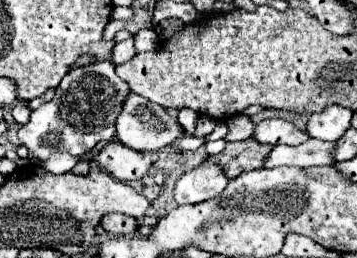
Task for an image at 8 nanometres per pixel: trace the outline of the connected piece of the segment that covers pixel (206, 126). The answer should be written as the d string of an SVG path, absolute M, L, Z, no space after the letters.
M199 116L197 118L197 136L205 136L205 134L211 134L211 130L215 128L215 120L213 118L207 118L207 116Z

